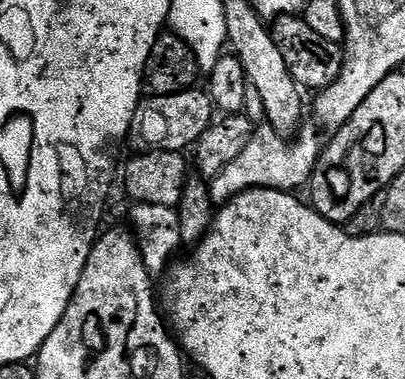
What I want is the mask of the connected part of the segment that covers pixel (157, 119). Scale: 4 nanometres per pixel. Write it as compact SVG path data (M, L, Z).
M191 89L171 95L150 95L143 98L134 114L129 138L135 139L138 143L146 142L145 146L155 151L185 152L193 148L198 138L216 119L214 100L205 90L198 90Z

